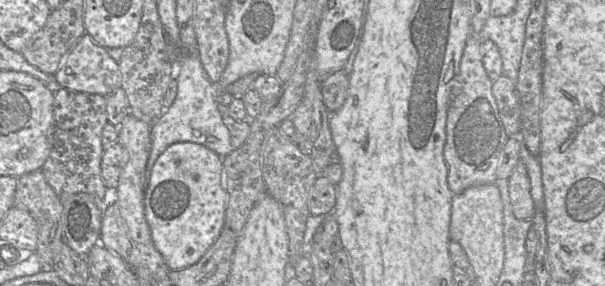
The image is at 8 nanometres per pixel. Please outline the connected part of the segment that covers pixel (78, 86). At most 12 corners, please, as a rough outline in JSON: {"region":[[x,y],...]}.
{"region":[[87,33],[64,58],[58,87],[107,96],[119,64]]}

